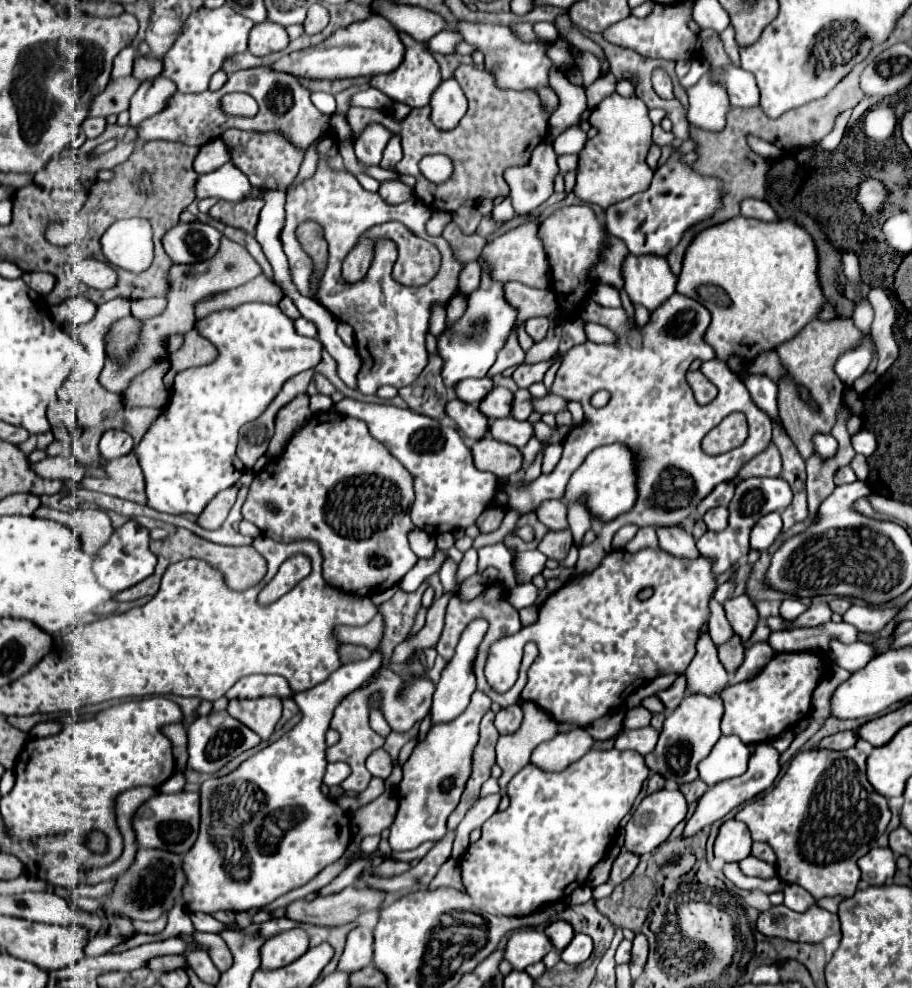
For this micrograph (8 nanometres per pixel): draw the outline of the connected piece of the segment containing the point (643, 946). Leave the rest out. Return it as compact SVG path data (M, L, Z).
M636 934L636 938L634 938L632 944L634 946L632 946L632 962L630 964L644 968L646 960L648 960L648 940L646 940L646 936Z

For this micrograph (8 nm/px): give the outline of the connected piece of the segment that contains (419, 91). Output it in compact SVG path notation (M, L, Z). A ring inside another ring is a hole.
M400 32L402 36L402 42L406 46L406 60L402 60L402 64L388 72L388 74L382 74L382 76L376 76L370 80L370 86L372 88L378 88L380 92L384 92L388 98L392 98L394 102L402 102L402 104L408 104L410 108L422 108L430 102L430 96L432 92L436 90L436 86L442 82L440 78L440 68L436 64L436 60L432 58L430 50L428 50L428 44L426 42L416 42L414 38L410 38L410 34L404 34Z

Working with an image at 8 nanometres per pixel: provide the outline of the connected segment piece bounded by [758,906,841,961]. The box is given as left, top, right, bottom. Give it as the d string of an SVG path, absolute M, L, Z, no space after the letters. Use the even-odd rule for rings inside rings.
M812 906L804 914L788 908L778 908L778 934L776 926L768 926L766 912L762 912L758 918L758 930L766 936L778 936L794 942L822 942L827 961L838 949L841 940L838 916L816 906Z

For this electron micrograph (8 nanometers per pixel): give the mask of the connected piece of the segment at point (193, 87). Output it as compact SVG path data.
M226 4L222 8L210 10L200 8L190 16L170 52L164 60L164 72L162 76L170 78L174 84L178 84L178 92L204 92L208 90L210 76L220 70L222 58L228 58L236 52L244 52L248 48L248 32L252 30L254 22L246 20L244 16L238 16L232 8Z

